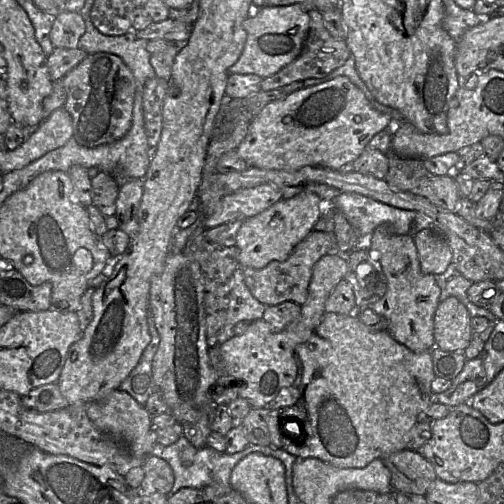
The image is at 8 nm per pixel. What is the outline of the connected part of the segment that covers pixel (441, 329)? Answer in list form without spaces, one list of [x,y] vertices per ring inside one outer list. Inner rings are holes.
[[[456,297],[441,301],[434,316],[435,347],[464,352],[474,336],[471,319],[465,305]]]

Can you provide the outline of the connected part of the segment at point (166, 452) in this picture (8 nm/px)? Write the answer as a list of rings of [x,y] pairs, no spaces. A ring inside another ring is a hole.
[[[181,436],[175,443],[158,448],[156,455],[165,459],[173,469],[175,481],[172,491],[168,495],[173,495],[181,488],[201,489],[209,485],[229,485],[230,477],[234,467],[251,451],[256,450],[258,445],[248,445],[244,450],[229,454],[218,452],[215,449],[205,446],[196,448],[187,438]]]

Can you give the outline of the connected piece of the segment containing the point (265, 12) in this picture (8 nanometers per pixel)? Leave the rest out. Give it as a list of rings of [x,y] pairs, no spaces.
[[[300,4],[254,7],[244,21],[244,28],[247,33],[244,49],[228,72],[256,74],[264,79],[278,73],[302,52],[310,28],[310,15]]]

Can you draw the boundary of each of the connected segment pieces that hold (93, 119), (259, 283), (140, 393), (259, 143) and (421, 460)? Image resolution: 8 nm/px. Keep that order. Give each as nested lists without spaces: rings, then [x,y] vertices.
[[[87,55],[60,79],[66,90],[64,108],[73,122],[73,139],[81,146],[95,148],[120,140],[132,125],[136,81],[132,70],[117,55]]]
[[[312,231],[296,245],[285,261],[272,261],[261,269],[243,268],[245,283],[252,295],[266,306],[287,301],[302,306],[308,298],[314,265],[321,257],[333,252],[337,252],[334,232]]]
[[[148,315],[148,327],[151,341],[145,348],[138,364],[119,387],[144,406],[152,394],[159,392],[153,379],[152,363],[159,347],[160,337],[150,315]]]
[[[346,76],[303,88],[266,105],[250,123],[237,154],[250,167],[296,171],[304,166],[350,169],[373,137],[386,130],[392,117],[376,110]]]
[[[406,448],[393,452],[384,461],[391,472],[393,492],[425,496],[437,478],[432,463],[417,450]]]

